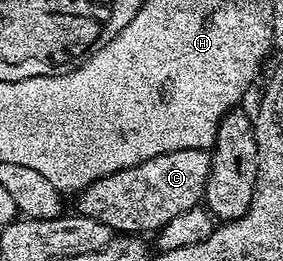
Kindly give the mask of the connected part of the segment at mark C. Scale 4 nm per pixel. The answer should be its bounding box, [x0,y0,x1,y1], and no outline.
[75,149,212,233]

